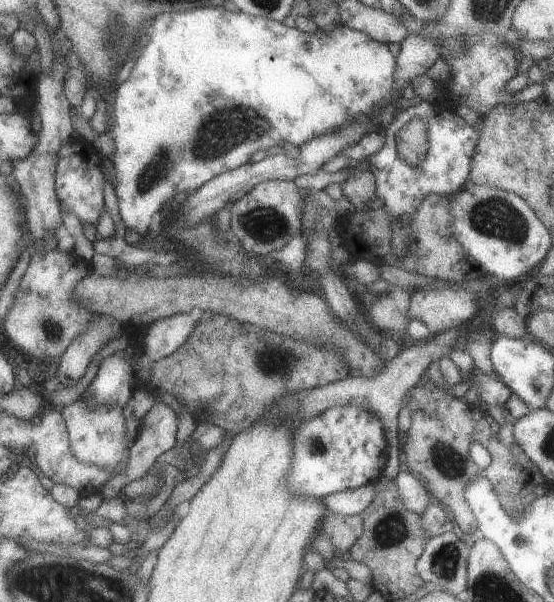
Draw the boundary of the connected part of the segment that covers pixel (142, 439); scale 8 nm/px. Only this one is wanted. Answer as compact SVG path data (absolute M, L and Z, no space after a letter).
M158 401L152 411L142 420L139 439L136 439L136 443L130 449L130 461L126 465L126 471L114 476L106 483L105 490L102 492L103 497L106 499L117 497L118 493L125 490L125 485L148 476L148 471L157 465L156 459L176 447L178 425L180 425L178 413L169 404Z

